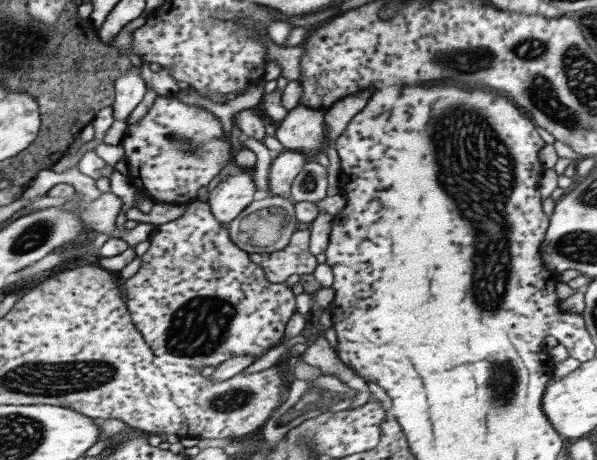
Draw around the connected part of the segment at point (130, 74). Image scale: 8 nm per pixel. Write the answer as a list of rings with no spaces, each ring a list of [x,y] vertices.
[[[131,66],[114,80],[113,86],[112,118],[125,120],[146,93],[146,86],[140,78],[140,69]]]

